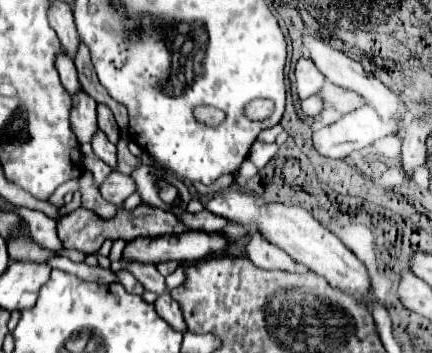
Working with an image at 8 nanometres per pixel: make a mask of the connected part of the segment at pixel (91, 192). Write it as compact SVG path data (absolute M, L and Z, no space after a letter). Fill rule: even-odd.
M84 172L80 176L80 194L82 194L82 206L88 208L88 210L94 210L102 218L112 218L116 214L116 210L118 210L118 206L108 204L100 196L98 188L94 186L94 176L90 172Z

